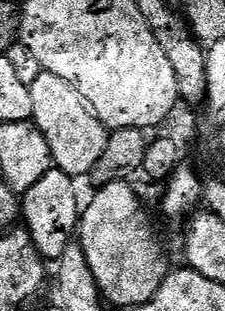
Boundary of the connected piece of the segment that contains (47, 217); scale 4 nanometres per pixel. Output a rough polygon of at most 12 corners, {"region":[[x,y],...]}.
{"region":[[57,167],[21,196],[21,220],[47,262],[76,239],[76,181]]}

